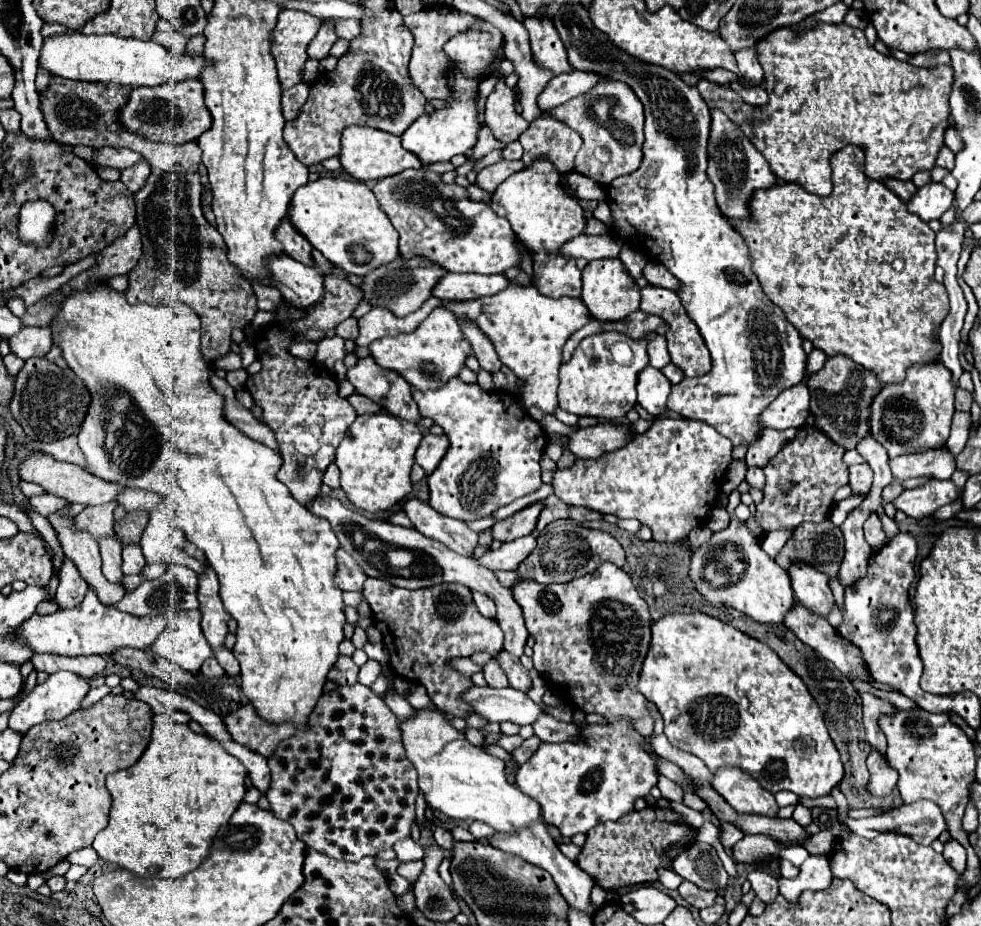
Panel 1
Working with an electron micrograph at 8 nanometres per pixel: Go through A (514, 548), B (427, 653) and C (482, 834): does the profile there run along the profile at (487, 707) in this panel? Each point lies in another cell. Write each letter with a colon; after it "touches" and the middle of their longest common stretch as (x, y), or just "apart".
A: apart
B: touches (463, 700)
C: apart

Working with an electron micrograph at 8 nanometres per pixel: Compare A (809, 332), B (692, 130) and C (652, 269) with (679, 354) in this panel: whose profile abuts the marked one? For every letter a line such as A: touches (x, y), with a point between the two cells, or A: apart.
A: apart
B: touches (699, 334)
C: touches (662, 287)

